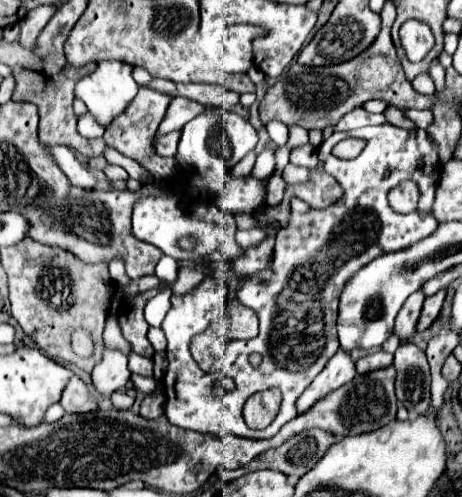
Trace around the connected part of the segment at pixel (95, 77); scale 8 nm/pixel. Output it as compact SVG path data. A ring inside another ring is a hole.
M101 61L95 73L83 77L77 83L75 97L87 105L87 109L91 111L91 115L101 127L107 127L115 117L119 117L127 109L129 101L137 95L137 91L139 91L139 85L131 77L131 65L121 61Z

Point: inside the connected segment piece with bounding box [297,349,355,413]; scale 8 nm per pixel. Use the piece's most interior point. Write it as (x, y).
(340, 370)

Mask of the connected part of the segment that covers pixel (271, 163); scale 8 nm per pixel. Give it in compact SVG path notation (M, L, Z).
M265 149L259 153L259 161L255 163L255 169L251 171L253 177L263 177L263 173L273 173L275 167L275 151L273 149Z

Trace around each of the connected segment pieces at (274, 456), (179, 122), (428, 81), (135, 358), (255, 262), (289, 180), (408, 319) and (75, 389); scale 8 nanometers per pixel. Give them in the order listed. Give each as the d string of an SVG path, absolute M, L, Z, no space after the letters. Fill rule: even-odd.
M307 429L307 431L301 431L301 433L293 435L293 437L289 437L283 445L279 445L279 447L275 447L275 449L269 449L269 451L257 455L253 461L249 461L247 465L243 465L243 467L239 467L239 469L229 471L229 469L225 469L225 467L219 467L219 469L217 469L217 475L219 475L223 481L233 481L233 479L237 479L237 477L241 477L241 475L245 475L245 473L257 471L257 469L275 469L275 471L281 471L281 473L293 477L293 479L299 479L299 477L303 477L309 469L315 467L315 463L325 455L325 451L327 451L335 441L337 441L337 437L335 437L333 433L329 433L329 431L325 431L325 429Z
M175 97L171 99L169 103L169 109L167 109L167 115L165 119L161 121L159 125L159 131L157 131L155 138L163 133L169 133L173 129L181 129L187 121L191 121L199 111L203 109L203 105L187 99L187 97Z
M423 73L423 75L419 75L419 77L413 79L413 89L417 89L417 91L423 93L423 95L433 95L433 93L435 93L433 79L431 79L427 73Z
M129 353L129 369L133 373L145 375L145 377L153 377L153 361L147 357L141 357L137 353Z
M267 237L263 243L247 249L239 259L235 259L233 271L237 275L251 275L261 269L267 269L271 263L271 255L273 255L273 239Z
M287 165L285 169L283 169L283 179L285 179L285 183L287 185L295 185L295 183L307 183L309 181L309 169L305 169L305 167L297 167L297 165Z
M415 291L413 295L407 297L401 313L397 315L397 321L395 321L395 335L401 337L401 339L407 339L415 333L415 325L417 325L417 319L419 319L419 313L421 313L421 307L423 307L423 291Z
M73 375L59 399L59 405L67 411L67 413L89 413L93 409L97 409L97 401L95 397L89 393L89 389L85 387L85 383Z

